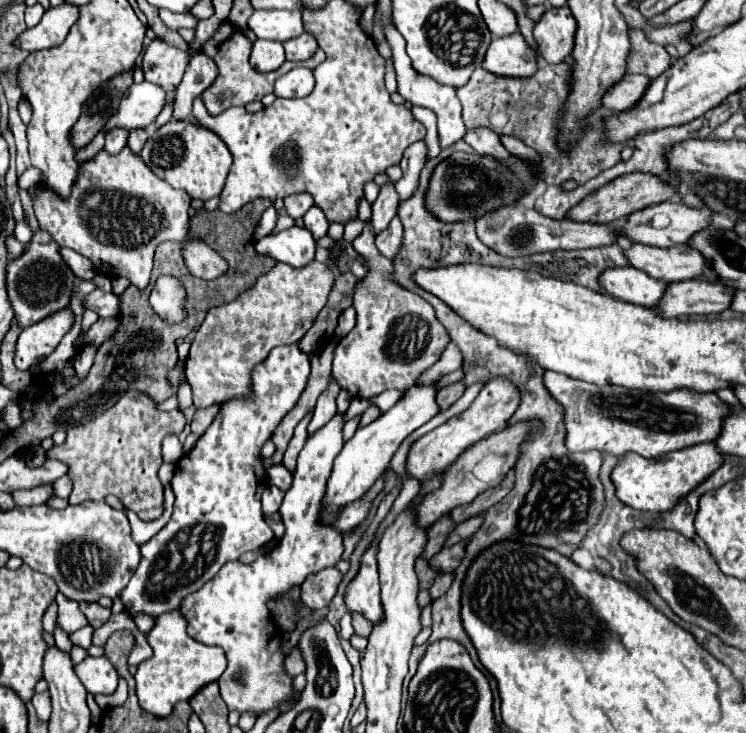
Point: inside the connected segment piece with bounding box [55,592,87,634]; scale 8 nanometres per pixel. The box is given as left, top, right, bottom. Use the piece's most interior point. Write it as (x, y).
(69, 618)

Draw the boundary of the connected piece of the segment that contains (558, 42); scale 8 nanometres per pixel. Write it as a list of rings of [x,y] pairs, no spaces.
[[[569,6],[545,10],[533,28],[539,54],[549,64],[561,64],[573,52],[575,30],[577,20],[573,18]]]

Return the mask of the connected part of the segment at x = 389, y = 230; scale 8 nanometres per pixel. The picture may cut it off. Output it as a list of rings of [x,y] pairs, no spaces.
[[[395,216],[395,218],[391,220],[391,224],[389,224],[383,232],[379,232],[379,234],[375,236],[375,246],[377,246],[377,250],[379,250],[383,256],[393,258],[393,256],[397,254],[399,246],[401,246],[401,240],[403,240],[403,226],[401,226],[399,218]]]

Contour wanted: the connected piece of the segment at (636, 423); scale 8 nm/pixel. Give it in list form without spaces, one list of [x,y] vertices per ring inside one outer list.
[[[551,370],[543,372],[543,384],[565,412],[565,444],[571,452],[607,450],[615,456],[635,452],[643,458],[655,458],[691,444],[713,442],[721,432],[723,418],[729,414],[729,404],[721,402],[717,394],[707,392],[695,396],[695,390],[689,388],[651,394],[637,392],[635,396],[635,390],[615,388],[615,384],[587,384],[585,380],[575,380]]]

